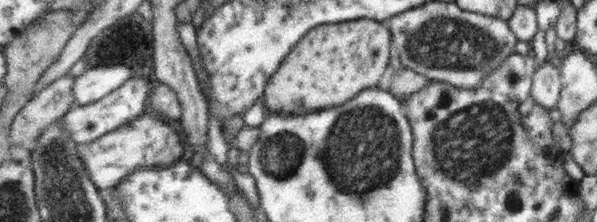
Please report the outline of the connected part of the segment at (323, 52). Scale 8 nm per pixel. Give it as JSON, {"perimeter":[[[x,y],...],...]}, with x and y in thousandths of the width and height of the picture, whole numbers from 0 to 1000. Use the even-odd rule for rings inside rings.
{"perimeter":[[[631,90],[580,99],[573,126],[570,108],[526,126],[526,144],[486,234],[479,288],[459,333],[459,360],[451,360],[442,423],[444,518],[462,500],[484,518],[509,514],[566,477],[576,468],[576,450],[590,450],[606,405],[637,378],[637,360],[643,369],[655,297],[653,140]]]}

